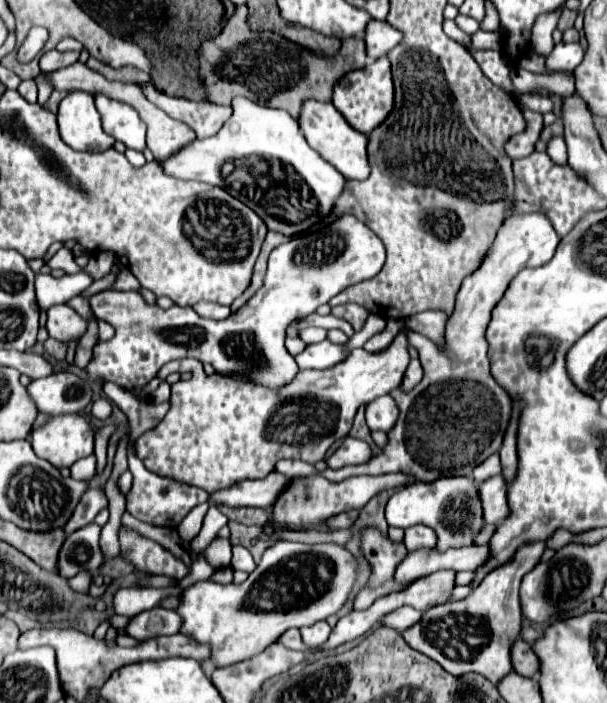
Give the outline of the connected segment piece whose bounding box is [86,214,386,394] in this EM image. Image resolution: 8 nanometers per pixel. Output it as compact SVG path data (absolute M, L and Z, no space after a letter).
M342 214L334 222L322 226L320 230L296 236L280 244L278 248L274 248L268 260L264 286L248 300L248 304L244 304L238 312L230 314L226 320L202 318L194 312L192 306L184 306L184 308L172 306L168 310L162 310L160 306L146 304L138 292L120 292L120 290L98 292L90 296L92 314L98 320L108 322L116 330L116 336L108 342L100 342L100 346L94 348L94 358L88 364L86 374L92 382L96 380L114 382L120 388L126 388L132 394L136 394L136 390L146 386L166 362L188 356L188 358L198 358L200 362L210 362L214 370L220 374L240 372L248 376L250 382L264 384L268 388L282 388L298 374L298 364L284 348L286 326L298 318L306 318L312 312L316 312L318 306L328 304L328 300L334 298L344 288L376 276L384 266L384 256L386 256L384 244L378 240L378 236L352 214Z

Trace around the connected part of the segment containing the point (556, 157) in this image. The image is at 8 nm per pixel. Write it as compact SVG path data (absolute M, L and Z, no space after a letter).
M554 136L548 140L546 144L546 154L554 160L554 162L566 162L566 144L562 136Z

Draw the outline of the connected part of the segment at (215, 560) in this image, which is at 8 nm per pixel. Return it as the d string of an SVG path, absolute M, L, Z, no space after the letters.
M216 536L216 538L206 546L206 550L202 550L202 556L206 558L206 562L208 562L214 570L226 568L226 566L230 564L230 558L232 558L232 544L230 544L230 540Z

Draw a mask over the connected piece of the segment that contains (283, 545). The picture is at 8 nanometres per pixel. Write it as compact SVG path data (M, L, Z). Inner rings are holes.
M278 540L274 546L266 548L262 562L242 584L218 584L218 582L196 582L184 590L180 596L178 614L182 616L182 634L192 636L194 640L206 642L212 646L212 658L216 666L236 664L240 660L252 658L262 652L266 646L274 644L280 634L288 628L312 626L318 620L326 620L330 614L336 614L348 598L348 592L356 580L356 560L354 556L338 544L300 544Z

